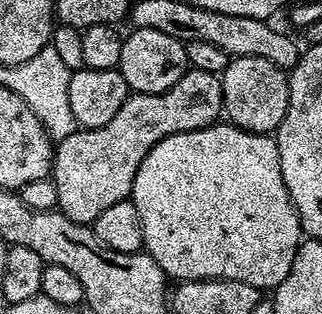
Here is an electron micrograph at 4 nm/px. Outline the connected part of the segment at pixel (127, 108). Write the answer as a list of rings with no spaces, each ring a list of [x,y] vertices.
[[[197,68],[189,70],[162,94],[130,94],[126,102],[122,102],[122,110],[118,110],[106,126],[78,130],[55,145],[50,179],[58,190],[56,208],[75,224],[92,225],[102,210],[131,197],[134,174],[138,174],[142,158],[146,158],[162,138],[217,123],[223,106],[221,77]]]

